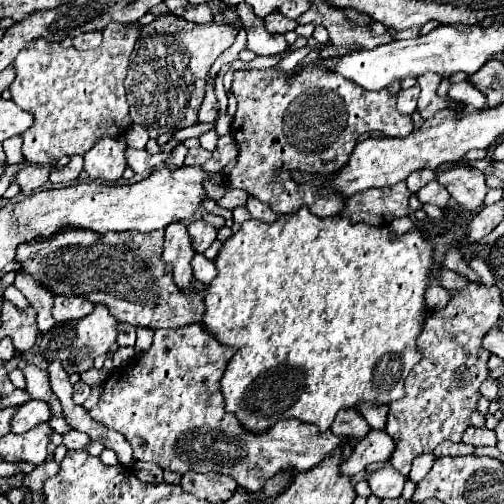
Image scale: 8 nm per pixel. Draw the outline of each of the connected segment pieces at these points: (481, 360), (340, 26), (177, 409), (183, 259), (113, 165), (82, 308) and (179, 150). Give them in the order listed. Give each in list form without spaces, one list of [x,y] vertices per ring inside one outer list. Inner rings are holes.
[[[469,283],[461,291],[453,291],[453,299],[449,305],[441,311],[433,311],[423,327],[421,337],[417,339],[417,347],[423,353],[423,359],[411,369],[411,373],[405,379],[405,397],[401,401],[393,401],[389,405],[389,415],[387,415],[387,427],[385,433],[393,437],[395,441],[395,451],[391,453],[389,461],[391,465],[401,471],[405,477],[409,477],[411,471],[411,461],[427,451],[433,451],[439,443],[443,441],[461,441],[465,429],[471,425],[469,417],[477,407],[477,401],[481,397],[479,387],[489,375],[487,369],[487,359],[491,357],[483,347],[481,339],[485,333],[497,325],[497,321],[503,315],[503,301],[501,301],[501,291],[497,287],[485,287],[479,283]]]
[[[313,3],[313,9],[309,9],[305,15],[301,15],[301,19],[297,19],[297,23],[323,25],[329,31],[333,45],[357,43],[363,49],[373,49],[373,47],[385,45],[389,41],[395,41],[389,33],[375,37],[371,33],[369,25],[357,25],[357,23],[349,21],[343,11],[329,11],[329,7],[317,7],[317,3]]]
[[[201,325],[177,327],[177,329],[155,329],[153,345],[147,353],[133,357],[127,365],[115,367],[105,385],[101,385],[101,395],[97,405],[89,411],[89,415],[103,423],[107,429],[115,429],[133,447],[133,457],[137,461],[151,461],[161,469],[175,471],[179,475],[195,471],[195,473],[221,473],[231,475],[241,483],[243,489],[255,493],[263,487],[263,481],[275,477],[283,471],[309,471],[319,465],[325,457],[333,453],[339,445],[345,443],[343,459],[353,453],[353,445],[347,439],[335,437],[329,429],[319,431],[315,425],[301,423],[297,419],[277,421],[271,429],[253,433],[247,431],[235,415],[227,415],[225,399],[221,393],[221,377],[229,359],[233,357],[233,349],[219,343],[211,333],[207,333]]]
[[[171,223],[169,227],[165,227],[163,259],[165,259],[165,263],[173,265],[175,283],[183,291],[193,291],[193,285],[191,285],[191,279],[193,279],[191,259],[193,257],[195,257],[195,249],[191,245],[187,225],[185,223]]]
[[[123,135],[103,137],[85,153],[85,171],[93,181],[117,183],[127,167]]]
[[[57,295],[53,305],[53,317],[57,321],[73,321],[77,317],[89,315],[93,311],[93,303],[79,295]],[[69,297],[69,299],[67,299]]]
[[[179,143],[179,145],[171,151],[171,155],[167,157],[165,165],[167,165],[167,167],[181,167],[183,161],[185,161],[185,155],[187,155],[187,147],[185,147],[183,143]]]

